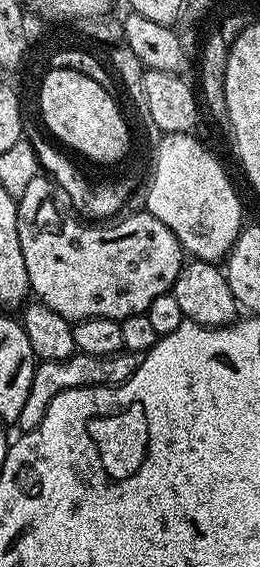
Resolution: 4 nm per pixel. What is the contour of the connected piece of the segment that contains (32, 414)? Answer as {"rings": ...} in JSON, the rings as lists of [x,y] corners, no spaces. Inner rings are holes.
{"rings":[[[76,352],[64,360],[39,361],[34,367],[32,388],[28,388],[28,400],[25,401],[23,410],[20,411],[16,423],[17,429],[25,432],[36,428],[36,424],[40,424],[50,401],[62,390],[71,390],[77,386],[119,386],[121,382],[128,380],[128,376],[132,376],[139,361],[139,355],[129,352],[119,352],[108,356],[92,356]]]}

